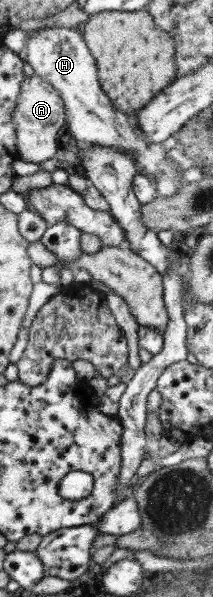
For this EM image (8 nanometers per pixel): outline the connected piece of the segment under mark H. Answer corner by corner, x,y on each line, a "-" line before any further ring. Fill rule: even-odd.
53,27
46,30
33,32
26,37
23,49
20,53
21,58
31,66
33,73
51,84
52,88
56,89
59,97
64,105
64,114
67,129
72,137
79,144
83,145
102,145
108,148
117,148
128,154
134,155
136,161
135,167
140,171
145,171
145,177
155,176
156,195
161,197
169,197
171,194
176,194
179,188
182,188
186,183
179,180
179,170
173,162
169,162
165,158
165,150
160,143
146,143
142,140
140,129
134,125
134,120
131,116
114,108
109,98
103,93
97,79
97,70
95,60
91,57
82,34
79,29

